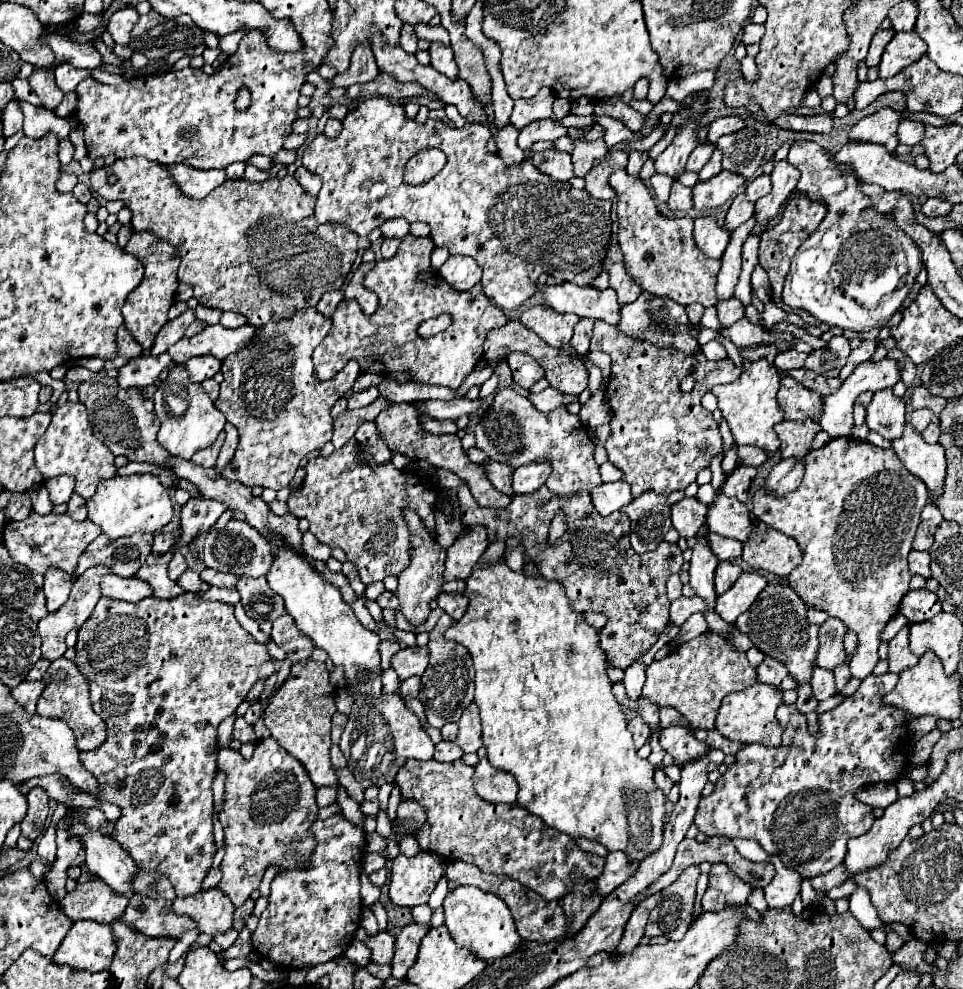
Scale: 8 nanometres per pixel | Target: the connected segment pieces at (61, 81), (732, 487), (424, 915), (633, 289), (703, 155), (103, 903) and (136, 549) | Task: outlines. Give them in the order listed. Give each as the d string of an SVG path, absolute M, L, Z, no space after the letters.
M62 64L58 66L58 72L54 72L56 76L56 84L64 90L64 92L70 92L78 86L80 80L92 76L92 70L82 70L82 68L70 68L70 64Z
M736 466L734 472L726 478L726 482L722 486L722 494L734 496L740 502L746 502L748 500L748 488L750 488L754 476L756 476L754 466Z
M427 904L415 906L410 911L416 922L422 924L423 926L428 926L428 928L432 927L432 910Z
M622 262L612 264L610 270L610 288L616 290L618 294L618 302L626 304L626 302L634 302L634 298L638 298L638 294L642 292L642 288L638 286L638 282L628 274L626 266Z
M700 144L692 150L690 158L688 158L688 164L686 164L686 170L690 172L700 172L702 166L708 162L708 158L712 156L714 152L714 146L712 144Z
M90 880L78 884L60 902L60 910L72 920L94 920L112 924L118 920L128 906L126 896L114 894L102 880Z
M132 534L114 542L98 536L80 554L74 574L82 574L92 566L106 566L112 574L120 578L132 578L136 570L146 562L146 556L152 550L150 542L152 534Z

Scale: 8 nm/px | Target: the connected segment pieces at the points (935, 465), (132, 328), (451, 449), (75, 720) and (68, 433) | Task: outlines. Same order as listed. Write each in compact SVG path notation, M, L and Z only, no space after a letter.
M906 424L904 434L892 442L892 450L898 454L908 472L918 476L926 484L930 500L934 504L934 500L944 490L944 478L946 478L944 448L940 444L924 442L920 432L912 430L912 426Z
M134 232L124 248L128 254L136 256L142 266L144 266L144 278L140 286L128 294L124 306L122 306L122 316L124 316L124 326L132 334L132 338L148 352L148 348L154 342L154 334L168 322L168 310L174 304L176 288L178 288L178 264L180 264L180 254L174 246L170 246L166 240L160 240L158 236L150 232Z
M394 404L390 406L390 410L378 414L378 418L374 420L376 428L382 436L382 440L386 440L386 444L396 450L406 454L410 460L426 460L434 466L442 466L452 470L454 474L458 474L462 480L468 482L472 496L476 498L476 502L484 508L506 508L512 500L512 496L506 496L498 490L494 490L494 486L490 486L490 480L486 478L486 472L482 470L482 466L474 464L468 460L468 456L464 454L464 448L460 446L460 438L456 434L430 434L422 428L416 410L410 404Z
M58 658L54 660L46 674L42 676L44 682L44 692L38 698L36 704L36 712L40 716L48 716L48 718L60 718L68 724L68 728L74 732L76 736L76 746L80 750L94 750L104 742L106 736L106 726L102 724L102 718L98 718L98 714L94 714L92 710L92 702L90 702L90 694L88 694L88 682L86 678L78 672L76 664L68 658Z
M66 402L64 406L60 406L52 414L52 422L50 422L48 430L36 442L36 448L34 448L34 462L36 462L38 472L44 476L44 480L56 478L62 474L74 476L76 478L74 492L86 500L94 496L100 480L108 480L108 478L118 476L118 468L114 464L114 458L116 456L108 450L108 446L102 444L94 436L92 426L88 422L86 408L80 402L76 402L76 404Z

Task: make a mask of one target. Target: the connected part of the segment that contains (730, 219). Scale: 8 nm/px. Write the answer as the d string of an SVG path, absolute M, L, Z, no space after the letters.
M738 194L732 202L732 206L726 212L726 220L724 220L724 228L726 230L736 230L740 224L744 224L750 216L754 214L754 204L746 200L744 194Z

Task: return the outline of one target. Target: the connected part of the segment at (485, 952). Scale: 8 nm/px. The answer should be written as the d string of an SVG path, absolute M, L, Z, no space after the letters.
M458 886L456 890L448 892L444 898L444 916L446 916L446 928L452 934L454 942L468 952L472 952L480 960L496 960L514 954L516 950L524 948L524 940L518 936L518 930L514 926L514 918L510 914L510 908L496 898L490 892L482 892L474 886Z

